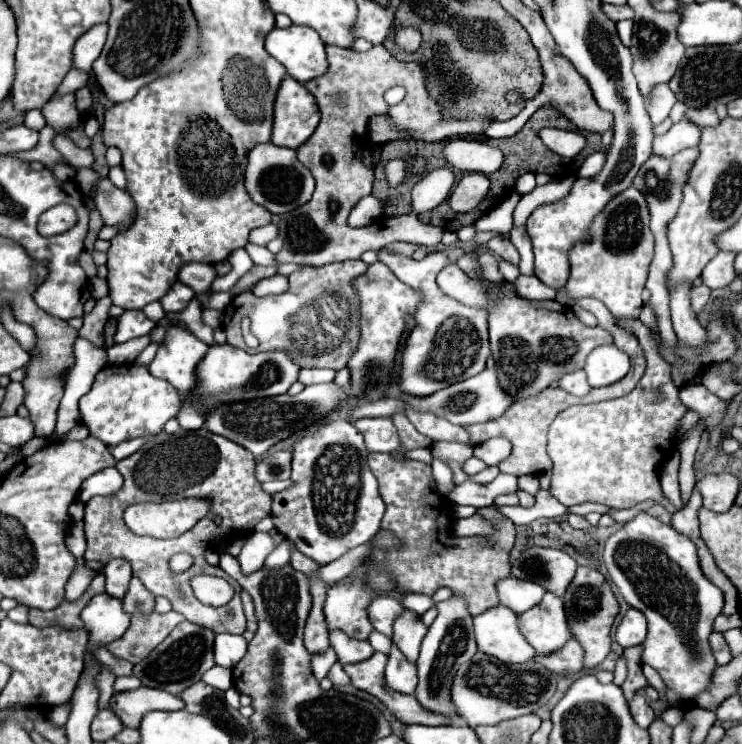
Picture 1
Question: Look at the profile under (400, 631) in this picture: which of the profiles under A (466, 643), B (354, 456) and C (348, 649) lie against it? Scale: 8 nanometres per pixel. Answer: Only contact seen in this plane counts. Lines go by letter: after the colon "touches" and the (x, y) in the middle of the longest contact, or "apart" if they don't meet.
A: touches (420, 644)
B: apart
C: apart

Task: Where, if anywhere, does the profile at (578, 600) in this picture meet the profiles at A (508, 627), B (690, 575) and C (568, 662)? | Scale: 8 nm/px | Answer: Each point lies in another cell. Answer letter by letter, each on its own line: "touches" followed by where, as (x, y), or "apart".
A: apart
B: touches (610, 582)
C: touches (581, 646)

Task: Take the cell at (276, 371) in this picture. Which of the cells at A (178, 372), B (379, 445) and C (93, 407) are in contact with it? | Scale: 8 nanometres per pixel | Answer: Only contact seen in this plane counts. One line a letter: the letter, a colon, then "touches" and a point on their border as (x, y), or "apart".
A: touches (194, 372)
B: apart
C: touches (180, 407)

